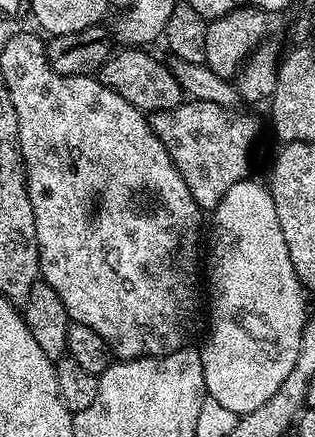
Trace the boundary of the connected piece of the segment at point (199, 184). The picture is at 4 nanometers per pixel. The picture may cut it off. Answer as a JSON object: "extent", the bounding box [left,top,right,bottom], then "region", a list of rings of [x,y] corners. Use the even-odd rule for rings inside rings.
{"extent":[150,100,259,211],"region":[[[184,100],[177,108],[150,115],[151,131],[165,144],[165,152],[169,152],[200,211],[214,211],[225,192],[250,175],[251,149],[259,138],[259,122],[235,114],[219,104]]]}

